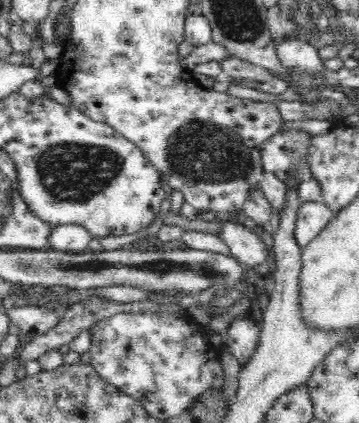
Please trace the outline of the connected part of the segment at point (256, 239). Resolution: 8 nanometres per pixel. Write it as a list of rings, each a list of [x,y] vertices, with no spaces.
[[[222,219],[222,226],[217,237],[229,247],[231,256],[238,263],[254,267],[268,259],[267,245],[252,224],[236,224]]]

